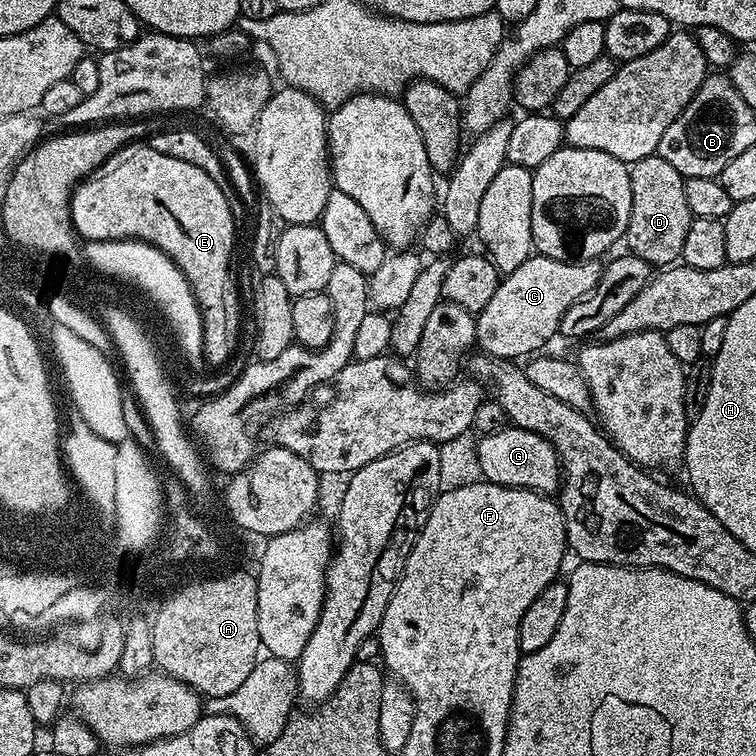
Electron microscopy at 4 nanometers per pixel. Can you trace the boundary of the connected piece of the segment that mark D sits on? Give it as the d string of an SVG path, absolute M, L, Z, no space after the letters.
M647 156L634 162L630 174L630 222L624 232L627 251L653 266L672 266L680 260L686 233L694 219L690 206L686 206L686 177L674 170L661 156Z

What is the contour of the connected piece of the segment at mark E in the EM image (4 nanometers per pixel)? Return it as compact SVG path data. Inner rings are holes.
M133 142L125 148L120 148L108 159L103 166L96 169L91 176L80 181L72 194L72 226L76 229L77 237L85 241L93 240L141 240L152 244L158 250L164 252L177 264L178 270L185 275L186 282L193 290L193 296L197 300L197 306L201 310L202 334L204 335L204 359L209 365L223 366L228 363L237 351L236 339L240 336L240 300L236 297L236 284L232 281L232 272L228 267L232 264L232 243L236 240L238 224L231 217L230 205L225 194L218 188L218 183L211 181L210 176L198 166L190 165L182 159L172 158L167 154L158 154L152 150L148 142Z

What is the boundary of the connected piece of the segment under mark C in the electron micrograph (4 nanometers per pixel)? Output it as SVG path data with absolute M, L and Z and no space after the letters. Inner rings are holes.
M534 254L526 262L522 262L522 266L518 266L518 270L507 273L501 279L498 290L494 290L494 298L490 298L490 302L486 302L486 306L476 316L476 344L479 351L486 356L497 356L503 360L511 360L513 362L519 361L519 356L523 358L531 357L533 354L539 353L543 344L548 344L552 339L557 339L560 331L560 323L562 322L562 314L566 314L566 310L570 310L570 306L574 306L574 302L578 302L590 290L594 290L594 286L600 281L600 270L602 264L600 260L555 260L554 258L546 258L539 254Z

